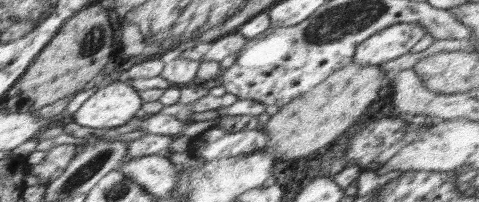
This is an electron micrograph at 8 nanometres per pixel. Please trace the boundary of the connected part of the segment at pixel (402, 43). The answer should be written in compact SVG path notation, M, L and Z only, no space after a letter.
M401 23L373 34L356 47L352 62L365 66L384 64L407 54L427 34L419 23Z

